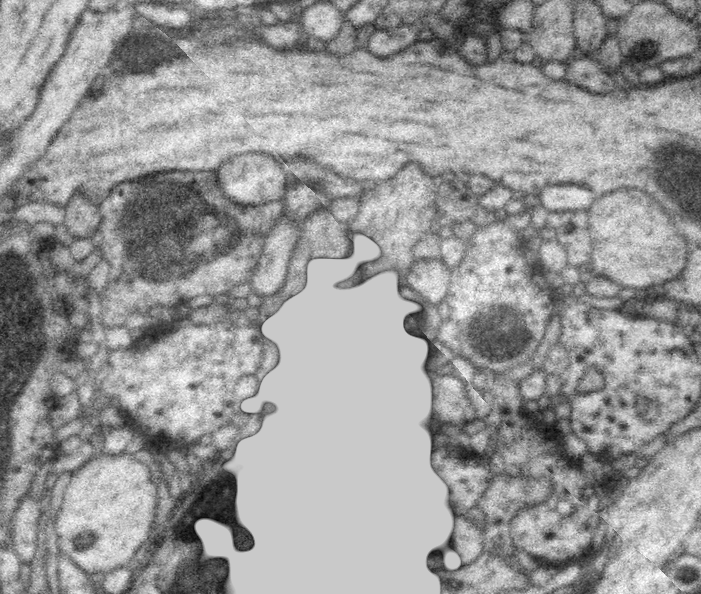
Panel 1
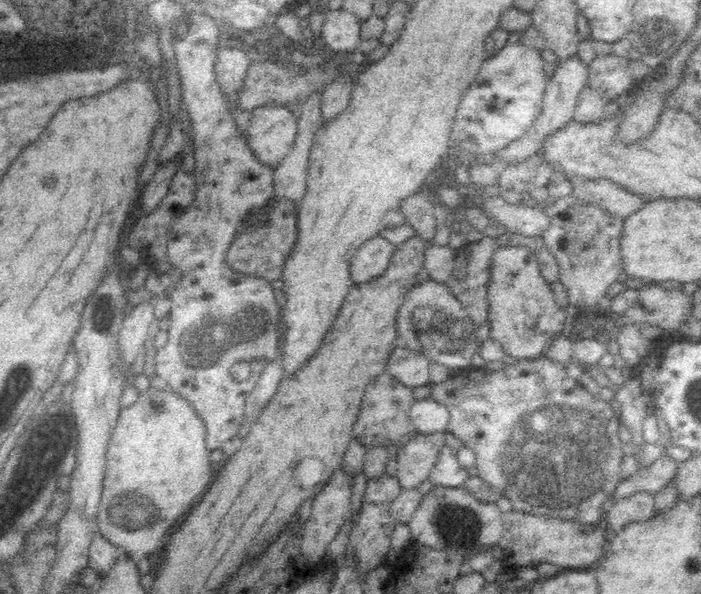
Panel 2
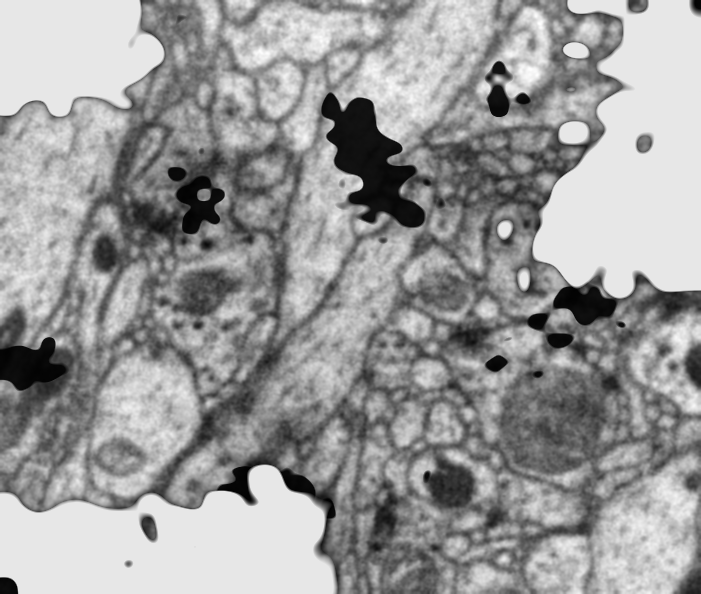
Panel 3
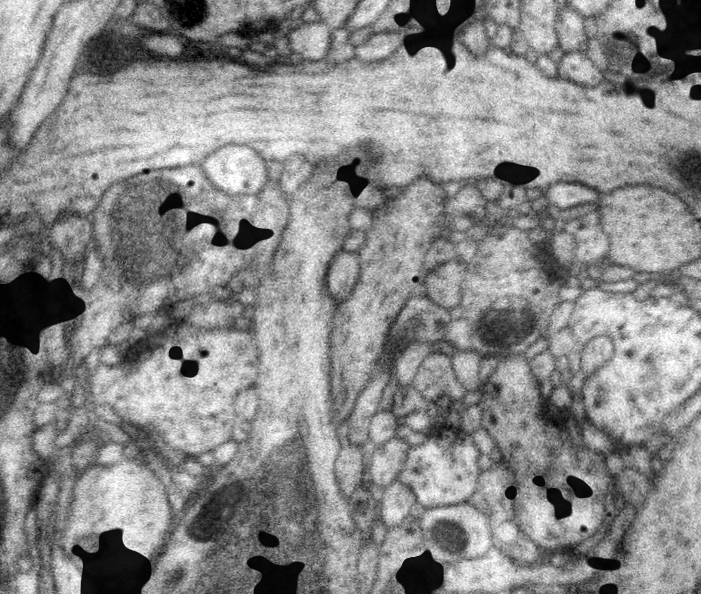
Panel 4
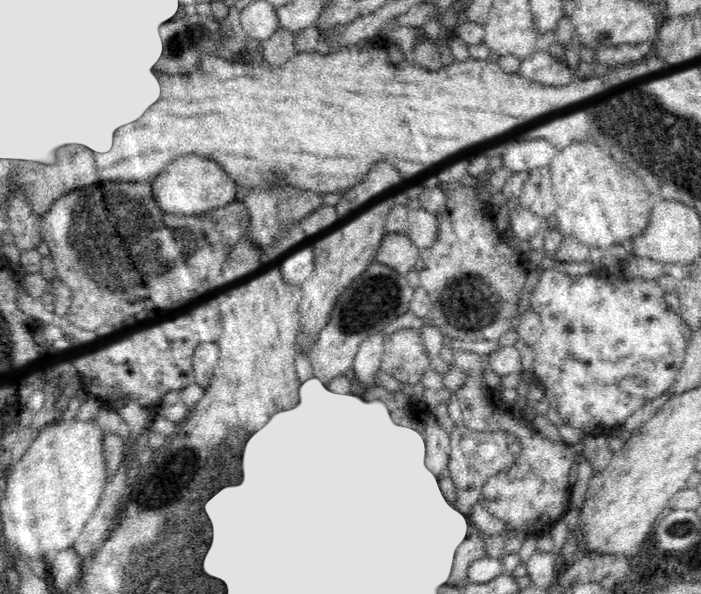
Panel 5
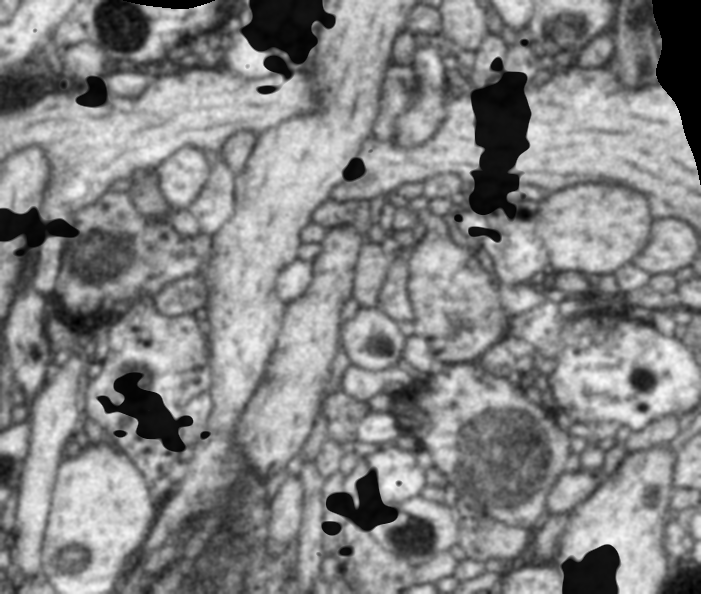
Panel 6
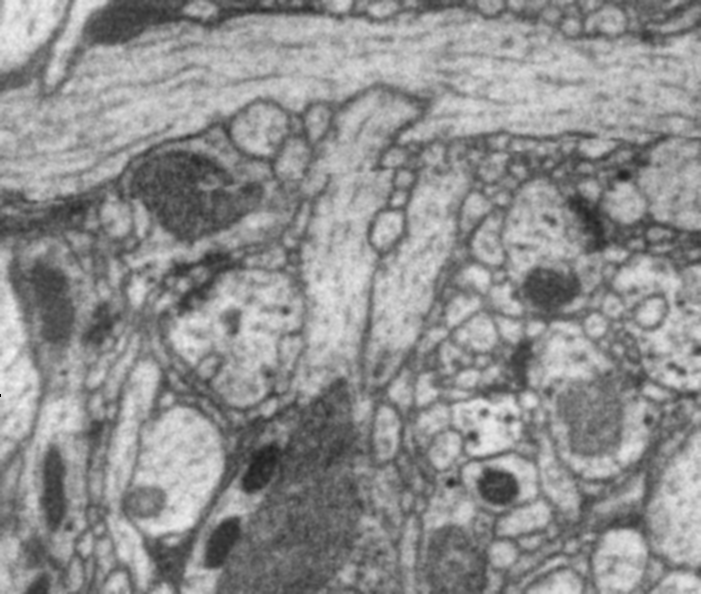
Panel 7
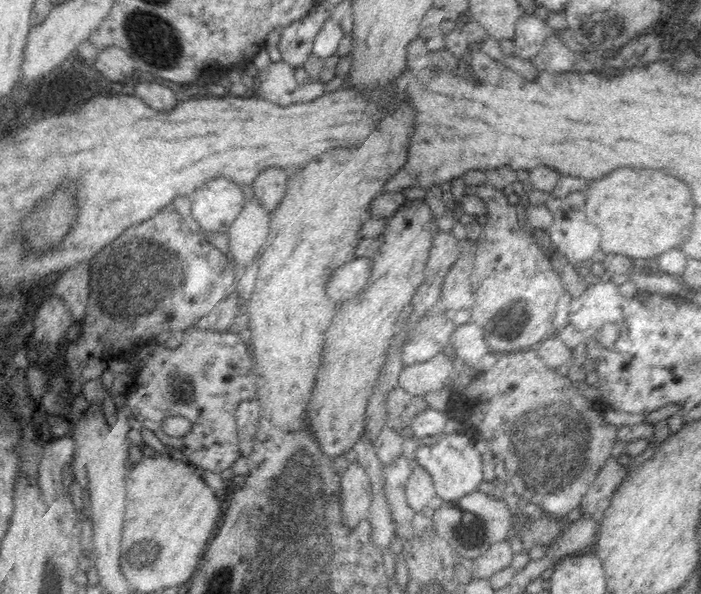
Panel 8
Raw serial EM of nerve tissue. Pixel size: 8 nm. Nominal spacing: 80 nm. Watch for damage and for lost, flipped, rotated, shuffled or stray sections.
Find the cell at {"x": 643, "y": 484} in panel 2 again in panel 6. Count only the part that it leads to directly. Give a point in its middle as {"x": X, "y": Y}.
{"x": 570, "y": 488}

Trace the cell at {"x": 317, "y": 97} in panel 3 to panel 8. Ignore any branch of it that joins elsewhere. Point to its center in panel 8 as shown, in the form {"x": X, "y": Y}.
{"x": 247, "y": 235}

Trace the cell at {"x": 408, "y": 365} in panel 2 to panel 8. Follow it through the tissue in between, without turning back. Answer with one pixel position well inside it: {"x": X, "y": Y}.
{"x": 423, "y": 378}

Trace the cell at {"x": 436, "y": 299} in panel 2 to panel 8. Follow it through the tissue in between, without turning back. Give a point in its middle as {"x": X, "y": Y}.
{"x": 432, "y": 335}

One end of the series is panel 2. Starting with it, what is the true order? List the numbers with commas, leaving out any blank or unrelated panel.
2, 3, 6, 8, 7, 4, 1, 5

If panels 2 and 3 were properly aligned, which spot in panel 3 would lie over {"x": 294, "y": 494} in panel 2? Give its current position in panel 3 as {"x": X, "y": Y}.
{"x": 289, "y": 444}

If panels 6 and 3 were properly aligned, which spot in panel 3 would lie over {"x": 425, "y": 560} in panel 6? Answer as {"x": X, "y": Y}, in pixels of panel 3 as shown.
{"x": 460, "y": 512}

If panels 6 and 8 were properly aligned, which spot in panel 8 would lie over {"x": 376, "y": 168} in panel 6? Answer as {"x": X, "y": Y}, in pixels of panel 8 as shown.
{"x": 435, "y": 156}

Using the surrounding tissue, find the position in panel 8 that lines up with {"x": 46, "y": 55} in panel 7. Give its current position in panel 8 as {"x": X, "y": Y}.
{"x": 2, "y": 133}

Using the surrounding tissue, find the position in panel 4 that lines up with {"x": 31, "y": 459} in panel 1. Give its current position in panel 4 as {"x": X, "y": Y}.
{"x": 22, "y": 478}

